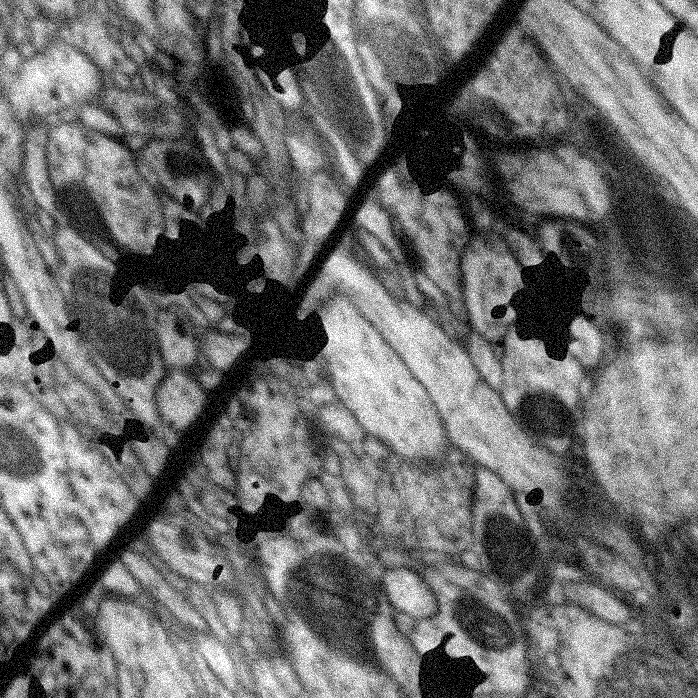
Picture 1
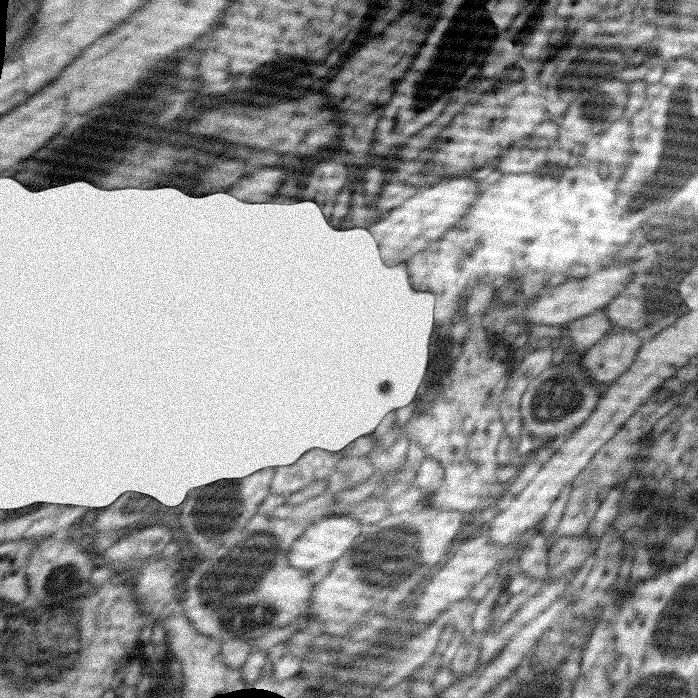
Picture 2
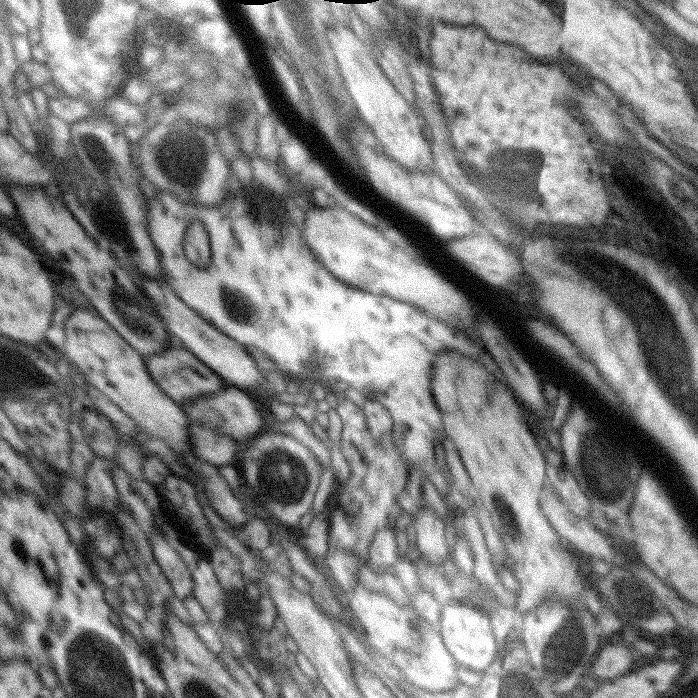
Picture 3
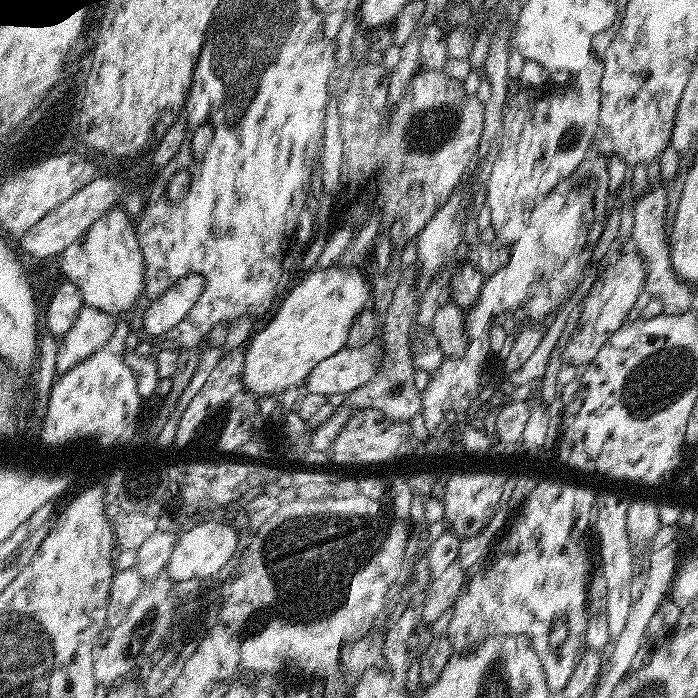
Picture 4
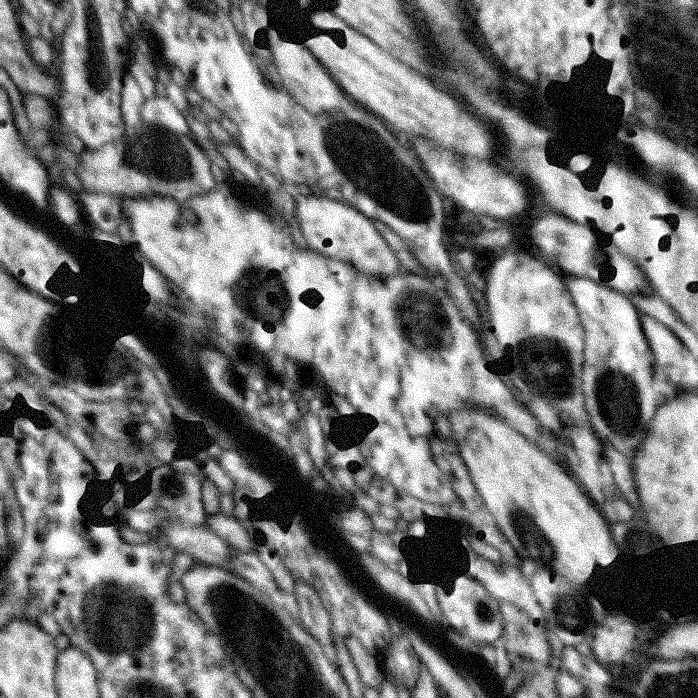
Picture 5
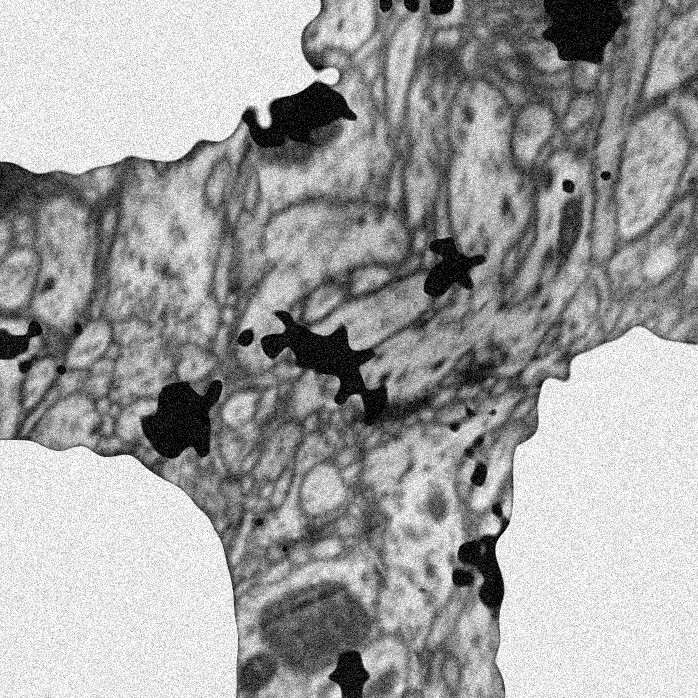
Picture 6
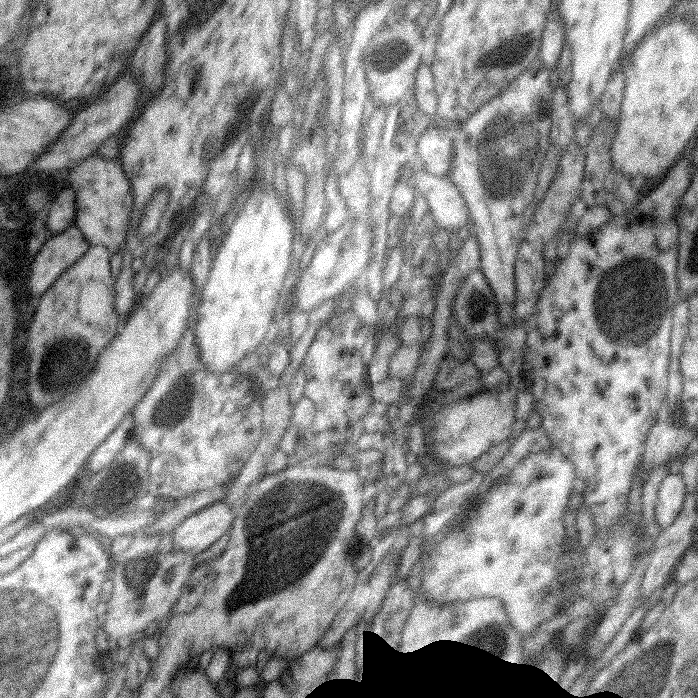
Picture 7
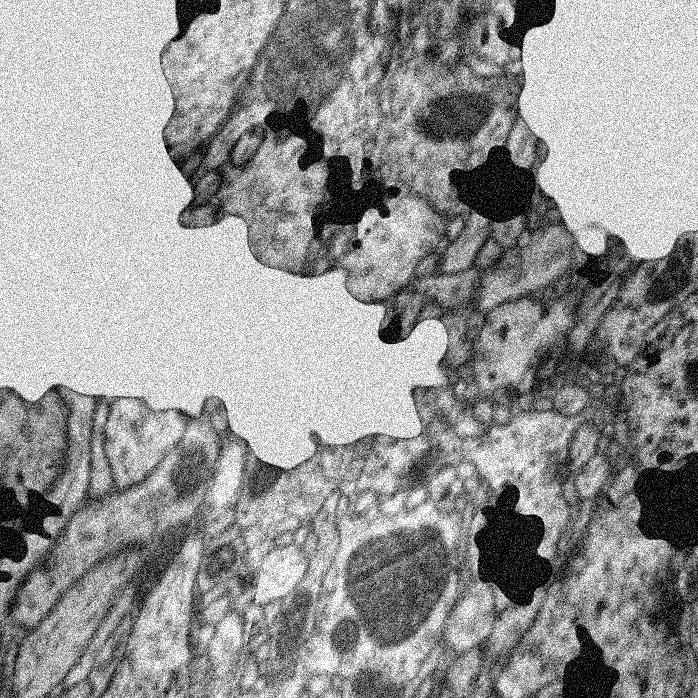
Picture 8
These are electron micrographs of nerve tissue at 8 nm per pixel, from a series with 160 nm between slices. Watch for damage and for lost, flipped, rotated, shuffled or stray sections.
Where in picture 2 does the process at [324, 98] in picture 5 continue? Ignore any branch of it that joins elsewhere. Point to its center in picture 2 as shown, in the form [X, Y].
[499, 13]

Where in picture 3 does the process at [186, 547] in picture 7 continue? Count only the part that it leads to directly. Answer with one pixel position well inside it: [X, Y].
[470, 638]

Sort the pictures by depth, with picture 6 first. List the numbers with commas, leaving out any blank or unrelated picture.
6, 8, 4, 7, 1, 2, 3, 5

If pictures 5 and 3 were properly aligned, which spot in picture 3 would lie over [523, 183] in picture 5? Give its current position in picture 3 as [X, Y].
[468, 245]

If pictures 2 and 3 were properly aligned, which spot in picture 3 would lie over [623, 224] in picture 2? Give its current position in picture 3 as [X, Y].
[198, 276]

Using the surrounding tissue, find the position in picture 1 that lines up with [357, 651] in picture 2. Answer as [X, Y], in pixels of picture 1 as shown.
[350, 693]

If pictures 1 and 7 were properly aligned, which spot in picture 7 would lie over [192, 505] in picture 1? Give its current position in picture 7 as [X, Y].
[422, 387]

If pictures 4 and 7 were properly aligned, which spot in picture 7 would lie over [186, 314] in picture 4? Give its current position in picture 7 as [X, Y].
[156, 228]

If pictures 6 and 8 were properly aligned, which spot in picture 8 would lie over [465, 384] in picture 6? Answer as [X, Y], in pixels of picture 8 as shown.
[580, 375]

